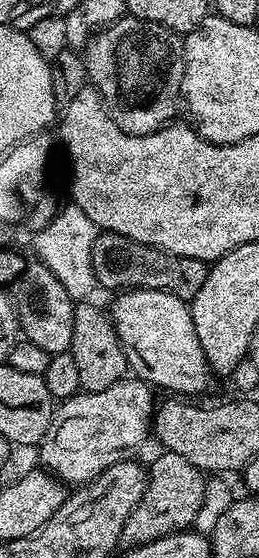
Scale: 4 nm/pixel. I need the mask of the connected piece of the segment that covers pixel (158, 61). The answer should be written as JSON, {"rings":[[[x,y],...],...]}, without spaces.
{"rings":[[[127,16],[103,26],[86,46],[86,76],[89,85],[100,92],[106,101],[110,118],[126,133],[152,134],[167,125],[175,116],[174,109],[180,106],[178,93],[180,92],[180,75],[184,72],[182,59],[183,39],[174,31],[164,28],[160,24],[145,22],[133,16]]]}

